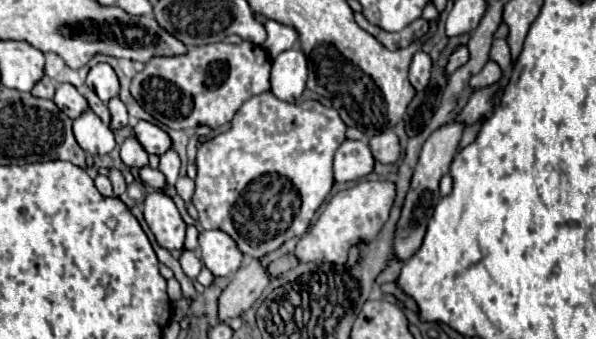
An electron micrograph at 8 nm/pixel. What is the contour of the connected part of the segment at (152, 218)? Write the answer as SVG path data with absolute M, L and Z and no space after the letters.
M152 191L150 195L146 195L144 219L160 247L168 251L184 247L186 223L182 221L174 201L168 195L160 191Z

